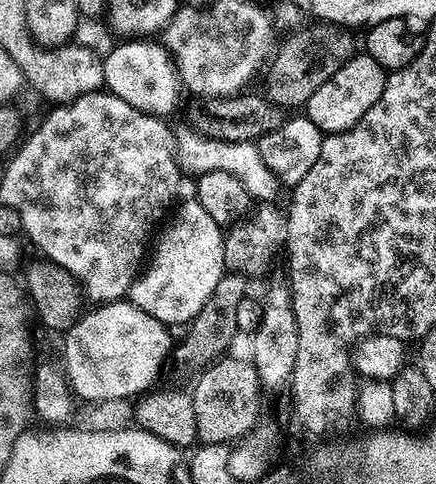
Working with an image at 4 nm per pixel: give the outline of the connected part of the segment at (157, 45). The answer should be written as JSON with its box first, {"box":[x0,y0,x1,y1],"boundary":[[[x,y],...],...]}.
{"box":[103,39,182,115],"boundary":[[[125,39],[103,57],[105,67],[104,88],[110,93],[127,99],[136,109],[147,113],[169,115],[181,101],[182,86],[179,84],[177,67],[169,50],[157,39]]]}

